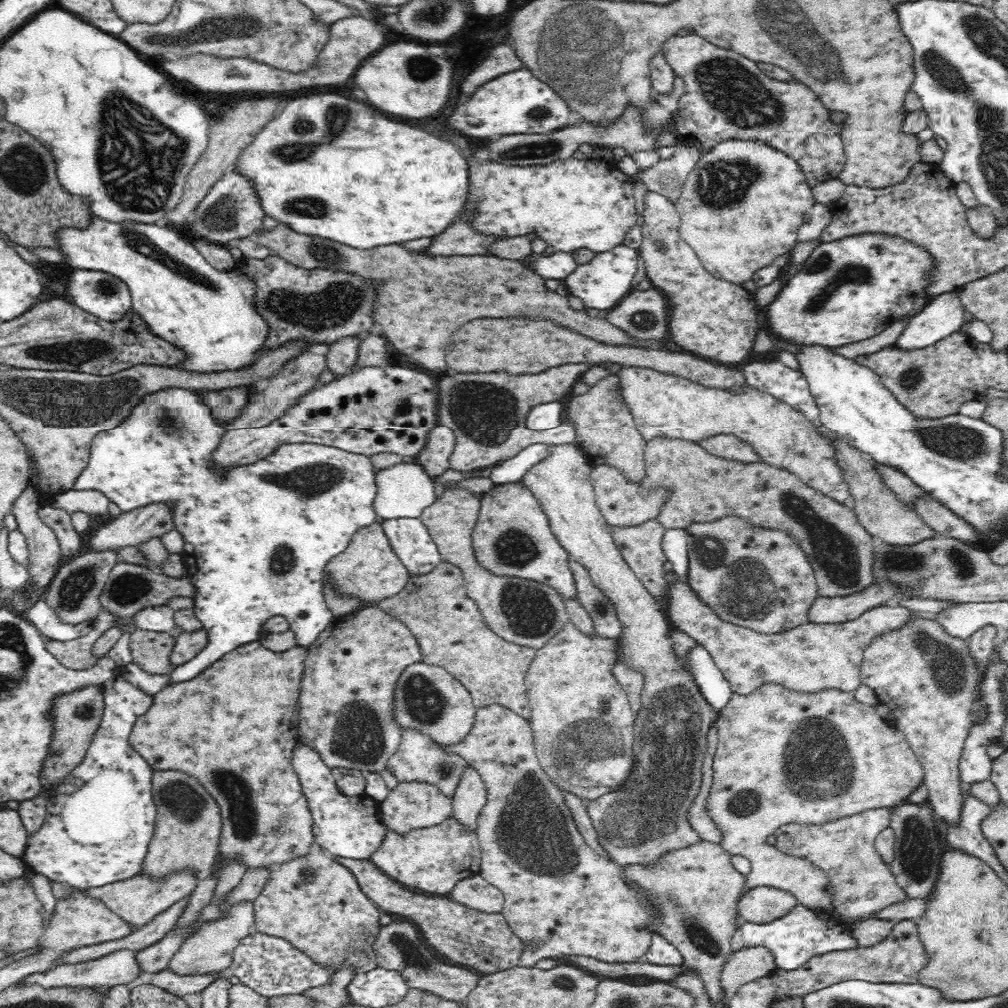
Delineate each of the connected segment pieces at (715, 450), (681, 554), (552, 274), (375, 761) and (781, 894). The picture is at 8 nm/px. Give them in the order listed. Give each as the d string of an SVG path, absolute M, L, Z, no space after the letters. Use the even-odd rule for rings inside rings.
M715 435L708 437L698 443L700 447L706 449L714 456L741 463L753 463L761 461L754 448L736 439L732 435Z
M666 529L661 547L667 561L672 564L672 572L686 578L688 574L688 539L685 529Z
M556 252L550 256L533 253L531 271L544 280L563 281L579 264L574 261L572 252Z
M370 606L364 607L355 613L350 613L343 618L335 618L326 631L324 631L310 648L307 648L307 656L304 662L304 672L302 672L302 680L300 684L299 696L299 717L300 722L297 724L299 733L297 734L299 742L303 742L305 746L313 748L319 757L331 769L333 768L349 768L363 773L379 773L384 768L387 768L389 758L396 752L401 741L403 729L400 728L393 719L393 692L395 691L395 684L398 683L399 676L403 670L413 662L423 662L420 652L418 640L414 633L404 626L404 623L390 615L388 611L382 611L380 607Z
M758 886L744 890L737 901L740 918L745 922L768 924L791 912L799 902L792 893L780 889Z

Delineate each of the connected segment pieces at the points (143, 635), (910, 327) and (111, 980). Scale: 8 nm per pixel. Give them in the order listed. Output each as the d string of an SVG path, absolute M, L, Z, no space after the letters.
M134 629L130 635L132 662L150 674L171 674L170 655L175 638L167 632Z
M958 291L936 295L909 320L893 347L912 351L936 344L966 322L964 311Z
M118 950L113 954L106 954L102 958L79 962L78 964L58 964L46 972L35 973L22 980L22 985L36 984L44 989L63 988L108 988L118 984L130 985L134 978L140 976L141 968L135 959L137 951Z

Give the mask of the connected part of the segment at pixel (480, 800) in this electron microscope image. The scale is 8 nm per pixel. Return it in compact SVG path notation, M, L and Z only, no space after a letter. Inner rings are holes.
M470 767L463 772L451 798L452 817L460 821L468 831L475 832L477 818L487 801L486 785Z

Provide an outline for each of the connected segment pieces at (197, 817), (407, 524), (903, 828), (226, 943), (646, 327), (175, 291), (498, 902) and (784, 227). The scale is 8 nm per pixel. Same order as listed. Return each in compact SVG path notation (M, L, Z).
M156 770L151 783L157 809L154 832L141 874L158 881L188 871L196 879L206 880L218 858L222 826L219 804L195 778L177 770Z
M398 518L382 525L391 547L411 576L428 574L443 561L422 519Z
M902 802L891 808L889 826L895 832L895 858L889 868L896 883L912 899L930 898L941 874L942 856L953 852L946 835L939 830L933 808L927 802Z
M240 902L235 905L228 914L218 921L203 923L200 930L196 930L180 945L176 954L168 963L167 970L171 970L178 976L195 976L195 974L218 974L228 969L233 960L233 952L237 944L245 936L253 932L254 903Z
M653 287L647 290L634 288L612 310L608 310L606 319L612 325L624 330L634 339L651 341L660 340L660 338L667 339L669 337L668 298L658 288Z
M93 215L85 229L59 227L53 234L60 254L64 254L65 266L75 270L107 272L123 280L130 289L133 310L148 323L152 335L156 335L186 354L184 363L178 369L187 372L210 374L210 372L232 372L234 369L248 368L254 361L266 353L263 342L269 328L263 316L259 314L253 296L255 282L245 274L243 264L246 258L235 260L235 266L229 270L214 268L188 241L178 236L178 230L164 223L113 223Z
M481 875L470 876L456 884L450 897L458 904L486 913L502 913L503 892L482 879Z
M728 139L703 153L688 174L680 196L674 202L680 222L679 238L702 260L712 276L732 284L745 285L761 268L770 266L779 256L791 254L798 242L798 228L804 214L816 204L800 164L762 140Z

